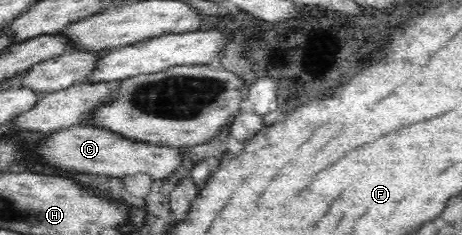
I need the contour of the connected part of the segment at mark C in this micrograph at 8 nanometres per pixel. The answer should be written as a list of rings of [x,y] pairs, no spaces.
[[[77,125],[59,129],[43,142],[39,142],[35,150],[35,158],[43,166],[75,170],[83,174],[107,174],[107,176],[133,176],[145,173],[152,180],[164,179],[174,174],[182,161],[182,148],[169,148],[136,142],[124,136],[114,134],[107,128]]]

